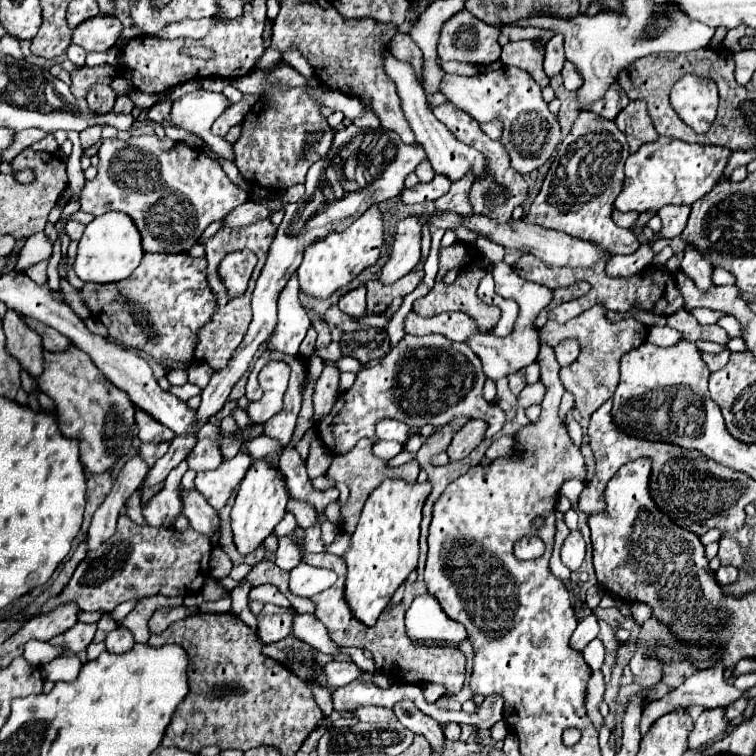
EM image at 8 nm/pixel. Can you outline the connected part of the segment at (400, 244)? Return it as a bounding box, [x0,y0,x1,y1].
[381,215,425,283]

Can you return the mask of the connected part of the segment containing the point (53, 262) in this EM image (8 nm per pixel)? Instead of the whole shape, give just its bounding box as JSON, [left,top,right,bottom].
[47,235,61,290]

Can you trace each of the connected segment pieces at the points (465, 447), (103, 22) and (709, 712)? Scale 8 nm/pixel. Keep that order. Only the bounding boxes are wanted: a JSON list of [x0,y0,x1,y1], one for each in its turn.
[[447,419,487,459],[73,15,123,51],[689,707,731,749]]

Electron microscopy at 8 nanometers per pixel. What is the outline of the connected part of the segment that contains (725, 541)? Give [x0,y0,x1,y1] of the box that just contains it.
[719,535,743,567]

